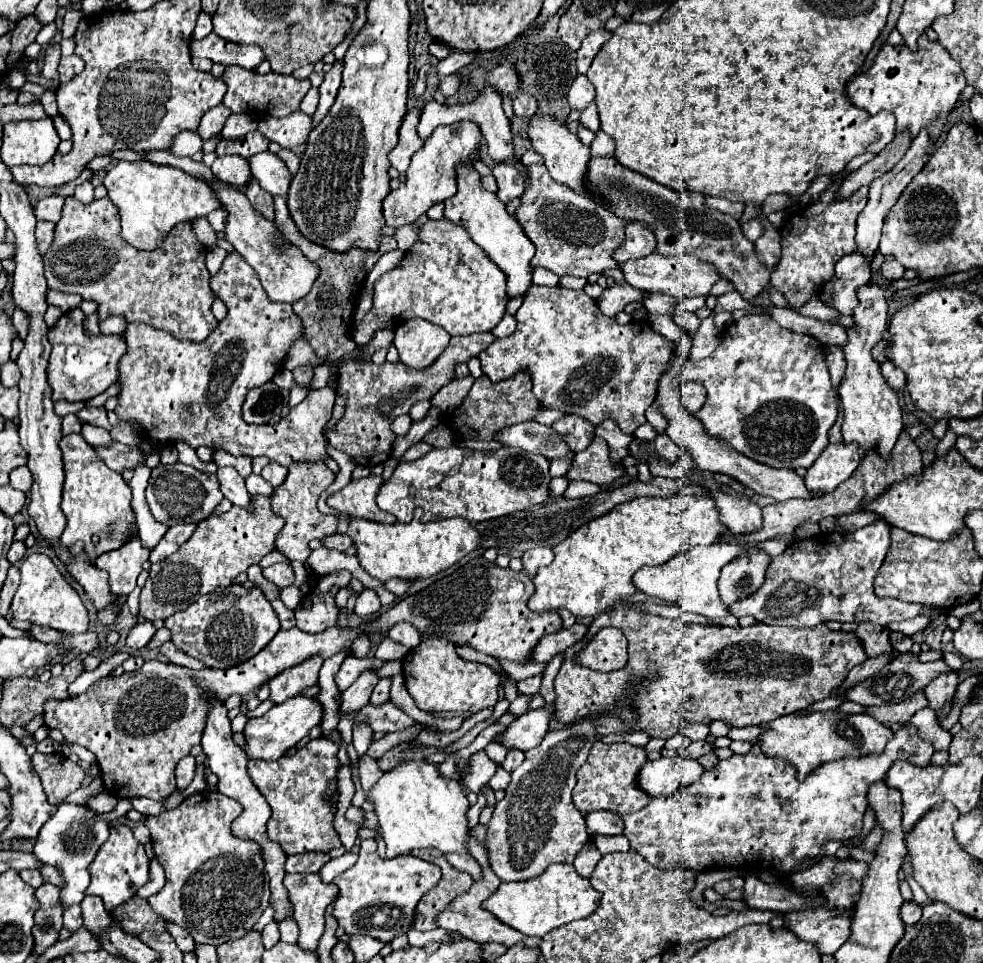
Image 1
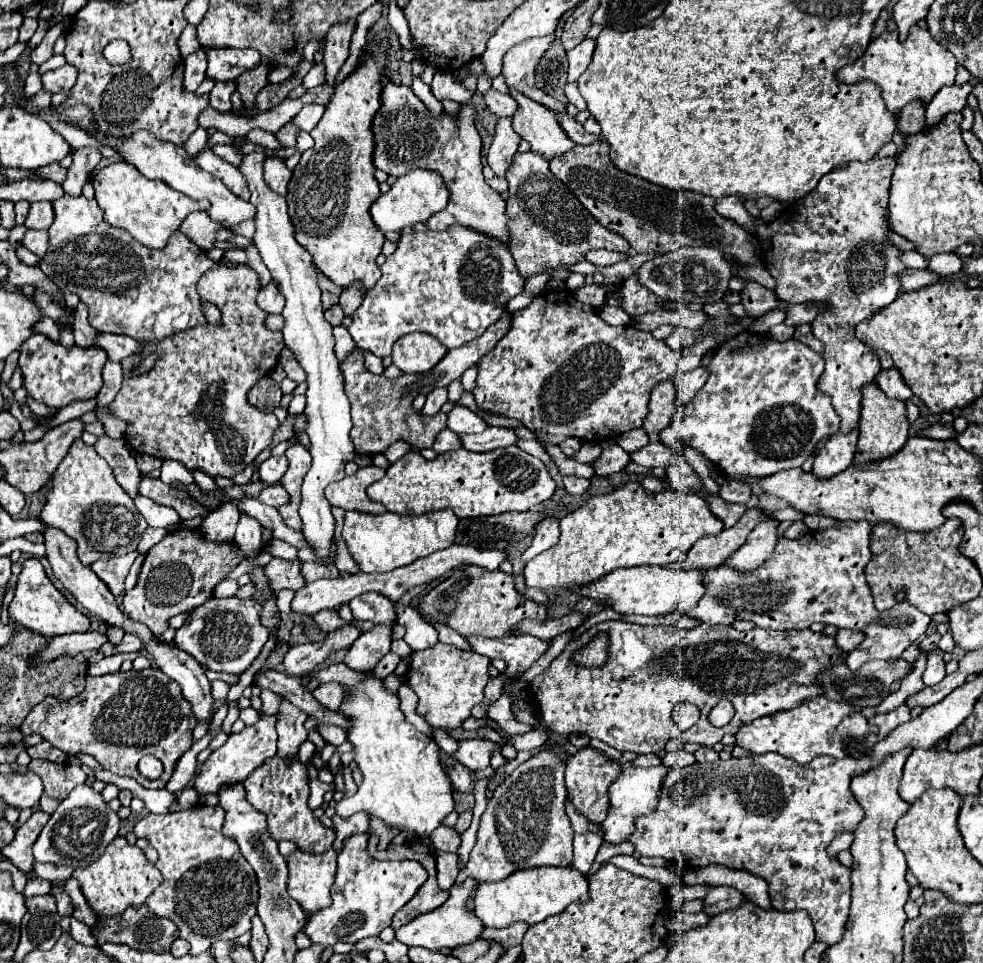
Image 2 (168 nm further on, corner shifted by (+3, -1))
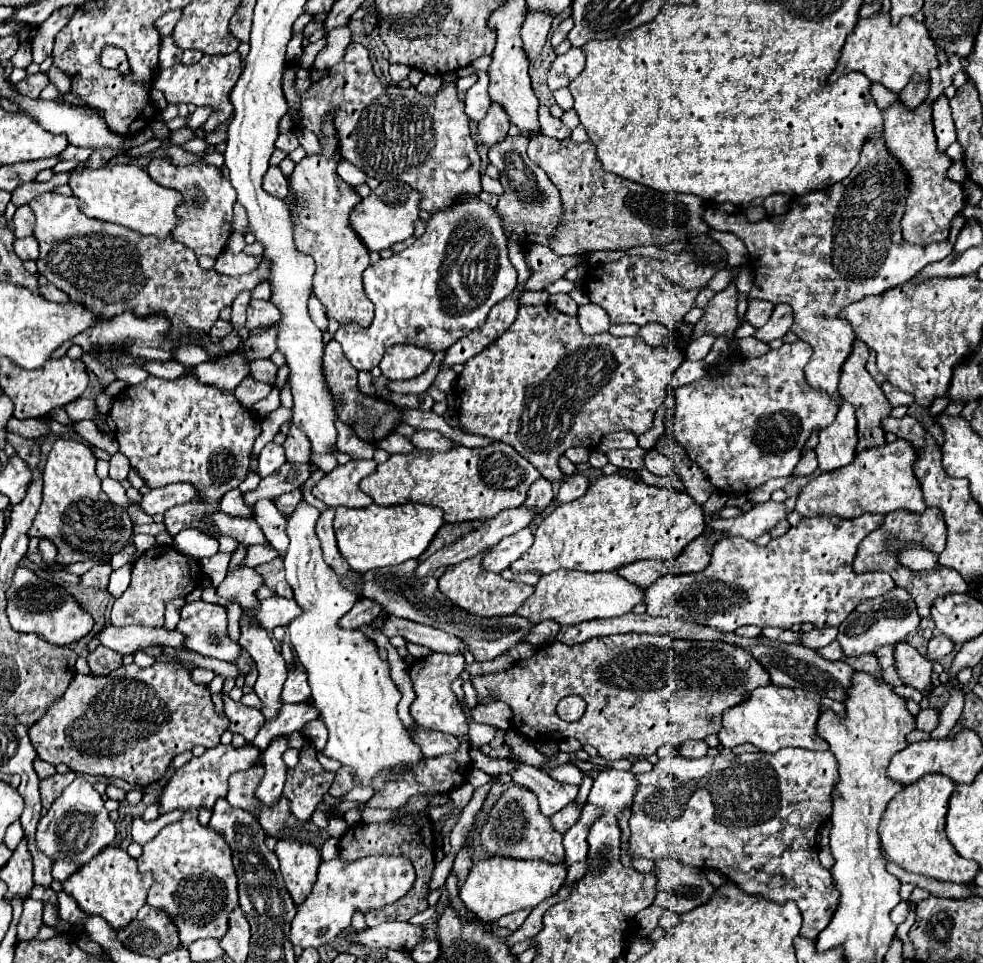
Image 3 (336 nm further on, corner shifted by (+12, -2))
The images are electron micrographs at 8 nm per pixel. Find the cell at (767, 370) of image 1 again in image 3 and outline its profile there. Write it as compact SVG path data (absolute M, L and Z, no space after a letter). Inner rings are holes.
M804 340L782 344L762 358L734 356L730 370L718 378L702 378L688 386L676 388L676 414L674 432L688 458L694 460L704 476L722 492L748 494L772 478L790 476L798 464L804 444L814 428L824 428L834 422L838 412L836 402L820 390L812 390L804 376L804 364L812 356L812 346Z

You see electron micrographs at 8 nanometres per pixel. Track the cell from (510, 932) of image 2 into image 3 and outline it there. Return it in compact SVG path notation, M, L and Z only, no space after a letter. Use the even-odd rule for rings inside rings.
M518 910L516 914L506 914L504 918L498 918L498 926L502 926L502 928L508 928L508 930L518 930L520 926L522 926L522 922L528 918L528 914L530 914L532 910Z

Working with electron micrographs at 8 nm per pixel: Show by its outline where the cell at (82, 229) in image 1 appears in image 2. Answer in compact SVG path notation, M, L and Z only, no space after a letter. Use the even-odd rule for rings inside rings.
M63 195L61 199L53 201L53 209L55 221L49 227L49 249L41 257L39 269L51 281L55 281L57 287L81 297L81 301L89 309L91 327L103 333L129 335L139 343L145 343L145 341L161 341L163 337L185 331L187 327L207 323L201 313L197 281L207 269L215 265L215 261L211 261L207 253L197 245L193 245L193 241L189 241L189 237L185 237L181 231L169 237L165 249L151 251L145 249L141 243L137 243L127 231L107 225L103 219L103 211L95 199L89 201L83 195L81 197Z

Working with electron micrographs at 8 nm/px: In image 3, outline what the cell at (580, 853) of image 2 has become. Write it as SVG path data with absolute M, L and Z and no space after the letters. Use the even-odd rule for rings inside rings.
M584 804L578 822L564 834L566 864L586 860L586 856L588 856L586 838L588 838L588 830L590 830L592 822L596 822L596 818L600 818L600 808L592 806L592 804Z

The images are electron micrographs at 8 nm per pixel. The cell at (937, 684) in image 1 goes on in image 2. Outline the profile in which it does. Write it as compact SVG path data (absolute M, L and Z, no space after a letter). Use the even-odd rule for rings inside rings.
M929 655L927 669L923 673L923 683L925 685L937 685L945 677L945 661L941 655Z

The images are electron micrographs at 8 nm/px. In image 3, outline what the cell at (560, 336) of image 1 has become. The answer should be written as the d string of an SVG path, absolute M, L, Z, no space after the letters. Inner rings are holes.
M552 304L520 306L514 324L484 348L484 352L464 364L464 372L454 386L460 398L460 410L456 414L458 426L466 434L478 434L510 444L546 480L554 482L564 478L558 468L558 458L568 448L598 448L602 436L618 430L634 432L636 436L650 430L654 414L664 402L672 372L682 360L684 354L668 346L650 348L638 336L616 338L608 332L586 336L574 316L558 312Z

